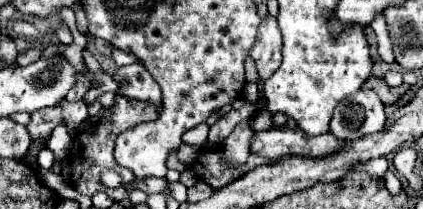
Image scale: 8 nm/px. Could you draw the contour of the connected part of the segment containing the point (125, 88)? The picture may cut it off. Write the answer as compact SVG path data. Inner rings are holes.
M137 62L129 66L121 66L115 74L113 80L119 84L119 94L133 98L133 100L143 100L151 102L155 106L161 104L161 88L153 80L153 76Z

